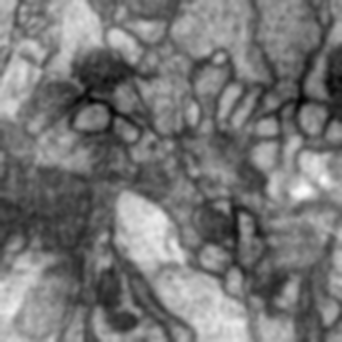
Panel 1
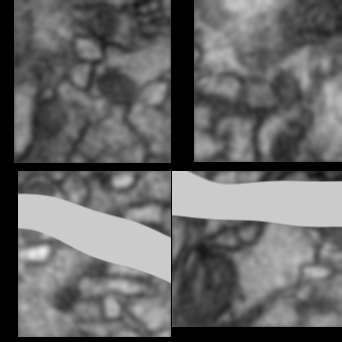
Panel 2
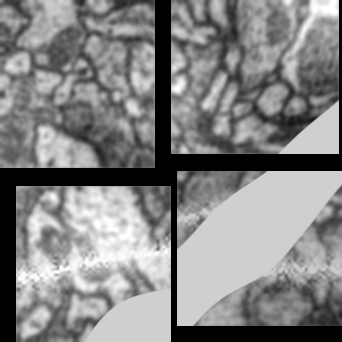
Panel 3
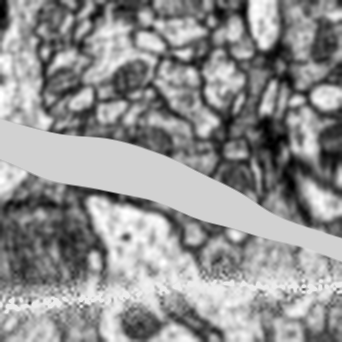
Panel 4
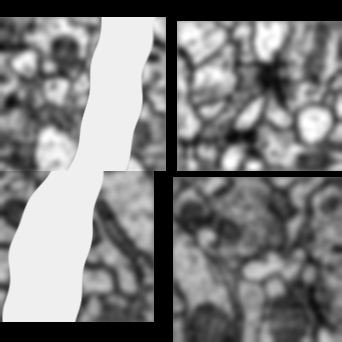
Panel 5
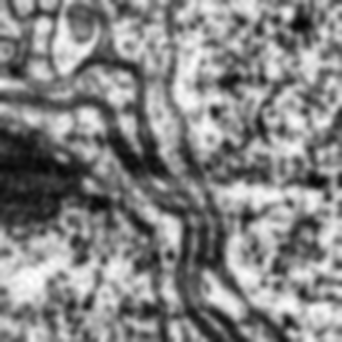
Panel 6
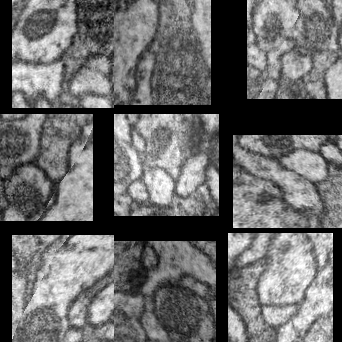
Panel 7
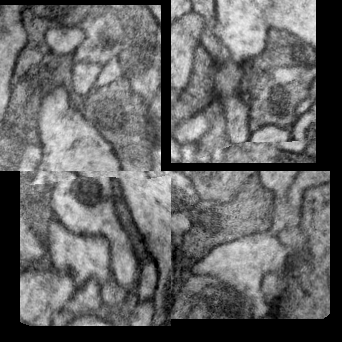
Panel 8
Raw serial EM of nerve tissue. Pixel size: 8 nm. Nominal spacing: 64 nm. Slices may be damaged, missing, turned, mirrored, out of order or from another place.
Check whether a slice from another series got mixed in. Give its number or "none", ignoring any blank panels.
6

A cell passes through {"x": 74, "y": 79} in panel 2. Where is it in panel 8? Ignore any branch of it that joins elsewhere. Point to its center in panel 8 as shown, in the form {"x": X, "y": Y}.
{"x": 84, "y": 77}

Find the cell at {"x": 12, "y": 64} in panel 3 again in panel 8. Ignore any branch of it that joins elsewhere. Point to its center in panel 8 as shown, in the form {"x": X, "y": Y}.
{"x": 66, "y": 40}

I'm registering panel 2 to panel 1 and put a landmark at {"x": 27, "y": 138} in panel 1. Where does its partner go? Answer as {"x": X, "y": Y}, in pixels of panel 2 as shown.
{"x": 57, "y": 2}

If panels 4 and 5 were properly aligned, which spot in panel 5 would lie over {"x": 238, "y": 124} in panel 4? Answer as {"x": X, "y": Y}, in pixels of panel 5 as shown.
{"x": 213, "y": 128}

